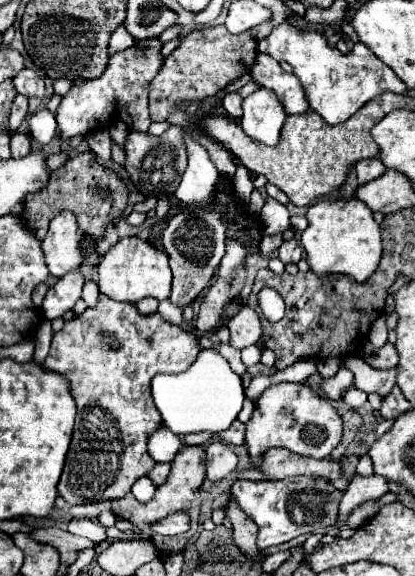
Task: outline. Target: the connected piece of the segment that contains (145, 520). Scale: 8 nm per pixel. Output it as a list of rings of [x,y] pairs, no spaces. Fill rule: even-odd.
[[[199,445],[197,447],[185,447],[177,453],[175,461],[171,463],[171,473],[167,477],[167,481],[163,485],[157,487],[155,495],[151,501],[147,503],[139,503],[133,493],[127,493],[125,497],[121,499],[115,499],[111,503],[111,511],[121,517],[121,519],[127,519],[131,523],[135,523],[144,533],[147,534],[147,538],[153,541],[153,544],[161,555],[169,555],[171,551],[183,551],[187,541],[197,533],[197,521],[199,521],[199,505],[201,505],[201,493],[199,493],[199,487],[205,479],[205,449],[201,449]],[[177,511],[187,511],[189,519],[191,519],[191,527],[189,531],[184,535],[175,535],[175,536],[161,536],[154,535],[150,531],[150,525],[157,523],[157,521],[163,521],[165,517],[177,513]]]

